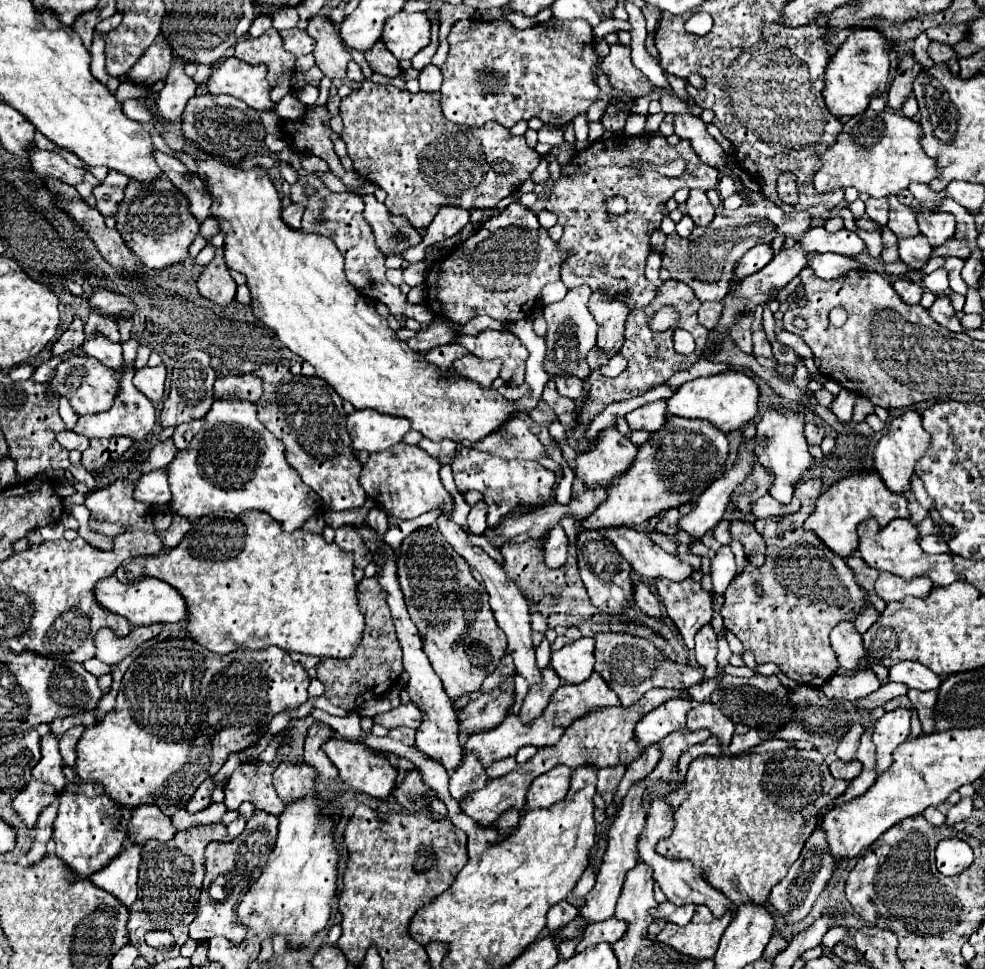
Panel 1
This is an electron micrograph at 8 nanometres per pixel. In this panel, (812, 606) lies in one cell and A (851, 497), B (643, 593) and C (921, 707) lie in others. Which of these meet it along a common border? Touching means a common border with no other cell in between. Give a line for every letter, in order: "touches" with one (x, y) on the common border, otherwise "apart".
A: touches (817, 534)
B: apart
C: apart

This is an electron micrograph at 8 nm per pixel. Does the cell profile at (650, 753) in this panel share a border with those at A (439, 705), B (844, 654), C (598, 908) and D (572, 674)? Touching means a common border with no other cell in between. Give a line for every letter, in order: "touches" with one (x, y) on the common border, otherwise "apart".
A: apart
B: apart
C: touches (627, 791)
D: apart

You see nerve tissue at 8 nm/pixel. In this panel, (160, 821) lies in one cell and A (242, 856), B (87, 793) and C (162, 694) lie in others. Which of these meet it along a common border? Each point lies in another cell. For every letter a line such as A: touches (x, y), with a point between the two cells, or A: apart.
A: apart
B: touches (129, 824)
C: touches (157, 805)

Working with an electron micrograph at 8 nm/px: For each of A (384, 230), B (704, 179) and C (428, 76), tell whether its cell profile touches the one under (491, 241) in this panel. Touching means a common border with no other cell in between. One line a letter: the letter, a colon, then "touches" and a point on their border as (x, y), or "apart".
A: apart
B: touches (563, 260)
C: apart

